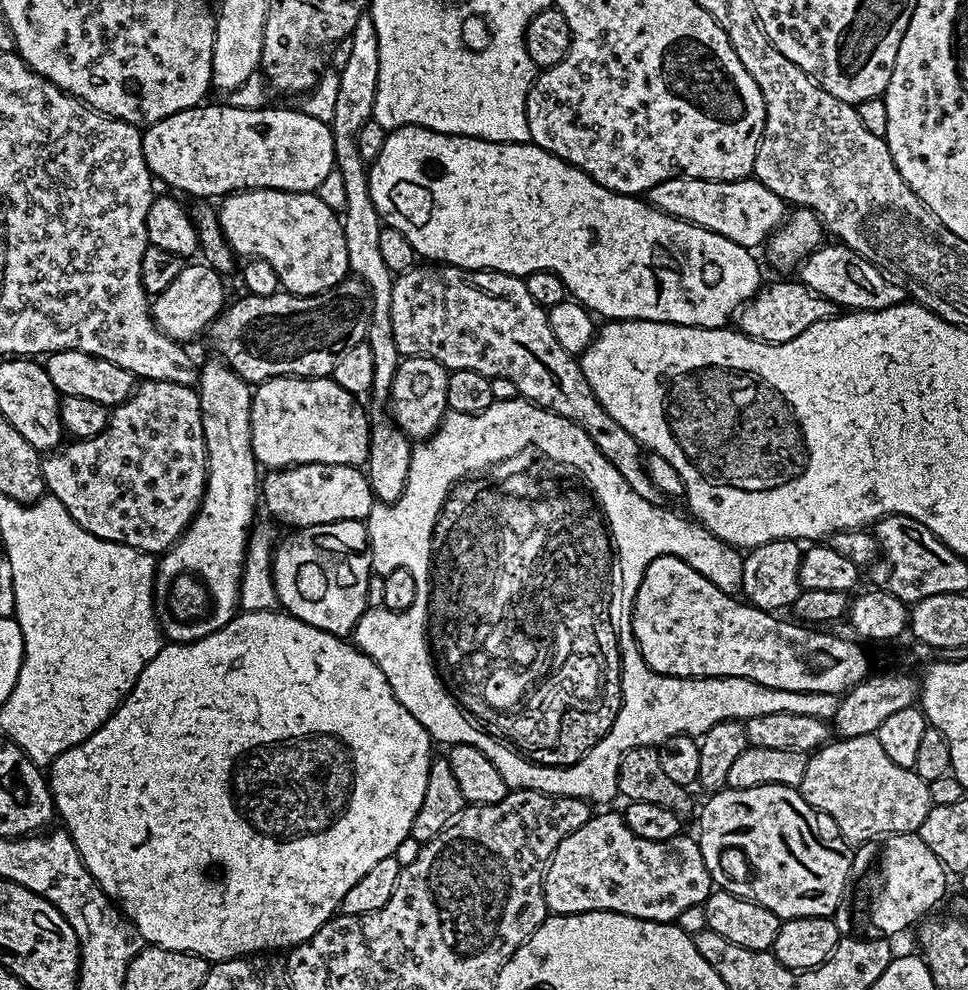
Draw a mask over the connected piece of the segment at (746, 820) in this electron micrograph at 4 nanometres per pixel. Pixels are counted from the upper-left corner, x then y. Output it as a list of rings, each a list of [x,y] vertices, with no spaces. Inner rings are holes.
[[[763,784],[753,788],[721,788],[720,791],[711,793],[707,799],[704,809],[700,812],[698,839],[702,858],[706,862],[706,870],[717,889],[735,896],[747,896],[754,903],[766,906],[766,910],[770,910],[775,916],[780,917],[781,921],[803,916],[832,916],[841,907],[840,895],[843,894],[844,887],[848,884],[848,875],[853,875],[854,872],[854,852],[849,841],[845,840],[843,834],[838,830],[834,818],[830,818],[825,812],[817,812],[816,809],[811,808],[797,789],[787,788],[781,784]]]

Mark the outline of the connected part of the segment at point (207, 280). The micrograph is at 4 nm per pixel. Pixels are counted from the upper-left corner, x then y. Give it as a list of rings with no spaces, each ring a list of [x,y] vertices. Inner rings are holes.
[[[203,262],[185,263],[184,269],[162,290],[160,295],[151,301],[150,311],[156,327],[161,332],[177,342],[189,342],[200,331],[207,329],[212,321],[224,311],[226,299],[224,300],[225,277],[221,276],[210,265]]]

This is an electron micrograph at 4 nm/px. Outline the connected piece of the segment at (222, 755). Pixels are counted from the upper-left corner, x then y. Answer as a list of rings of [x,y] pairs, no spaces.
[[[269,610],[267,612],[246,612],[241,611],[232,617],[232,621],[222,630],[210,634],[206,638],[196,640],[193,644],[173,644],[165,643],[160,652],[142,670],[142,674],[134,682],[134,686],[129,690],[128,697],[123,700],[112,713],[112,717],[102,725],[99,730],[90,738],[86,738],[78,746],[58,754],[58,758],[50,765],[50,775],[47,777],[48,787],[52,790],[52,802],[55,811],[64,819],[63,827],[69,836],[72,837],[74,846],[90,874],[98,882],[98,886],[115,902],[120,911],[131,920],[138,931],[140,931],[141,941],[157,948],[174,950],[175,952],[191,952],[193,956],[200,956],[209,962],[219,962],[222,960],[232,960],[235,956],[250,956],[253,954],[272,954],[276,948],[291,950],[296,945],[312,939],[312,935],[321,928],[326,921],[333,919],[337,915],[338,909],[344,903],[344,895],[370,870],[370,866],[378,866],[378,862],[387,856],[399,853],[400,843],[409,839],[412,831],[412,823],[418,814],[420,804],[424,801],[424,791],[428,781],[428,767],[434,759],[434,741],[428,735],[428,731],[420,725],[418,718],[398,702],[390,682],[386,682],[386,674],[378,670],[375,662],[361,652],[355,643],[349,642],[345,637],[335,636],[326,630],[318,630],[306,622],[302,622],[297,616],[289,616],[283,610]]]

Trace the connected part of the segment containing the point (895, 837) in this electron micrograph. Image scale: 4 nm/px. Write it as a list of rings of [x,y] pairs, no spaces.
[[[916,832],[893,834],[883,844],[884,849],[880,852],[880,893],[872,904],[872,924],[880,931],[877,933],[892,938],[895,932],[906,931],[912,923],[923,921],[931,913],[928,911],[943,898],[950,876],[934,850],[930,850]]]

